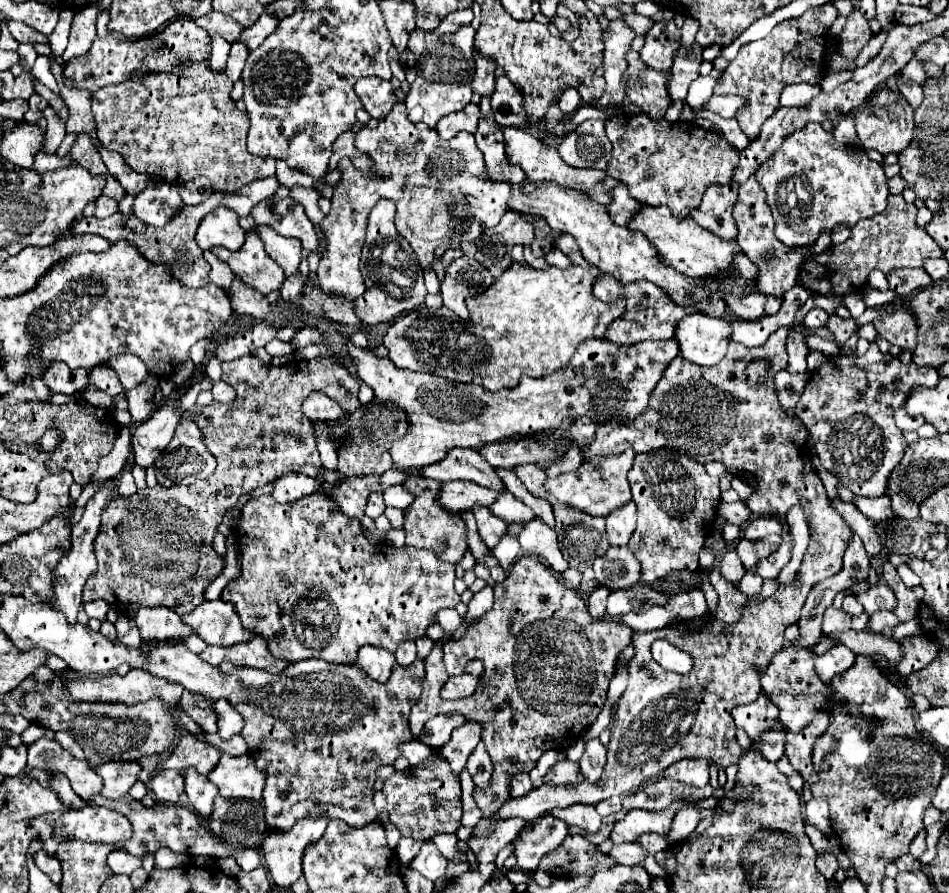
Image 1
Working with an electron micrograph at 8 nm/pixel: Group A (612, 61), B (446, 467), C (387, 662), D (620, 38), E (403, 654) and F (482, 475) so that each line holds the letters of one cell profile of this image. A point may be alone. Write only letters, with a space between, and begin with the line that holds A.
A D
B F
C
E

